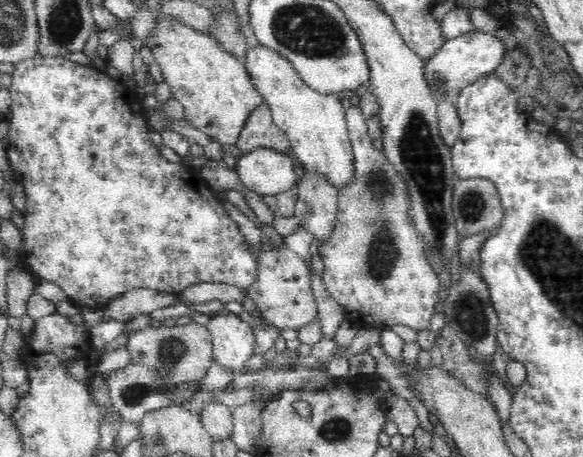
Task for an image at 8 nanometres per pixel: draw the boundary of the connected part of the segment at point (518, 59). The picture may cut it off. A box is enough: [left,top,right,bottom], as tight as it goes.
[489,47,532,89]

